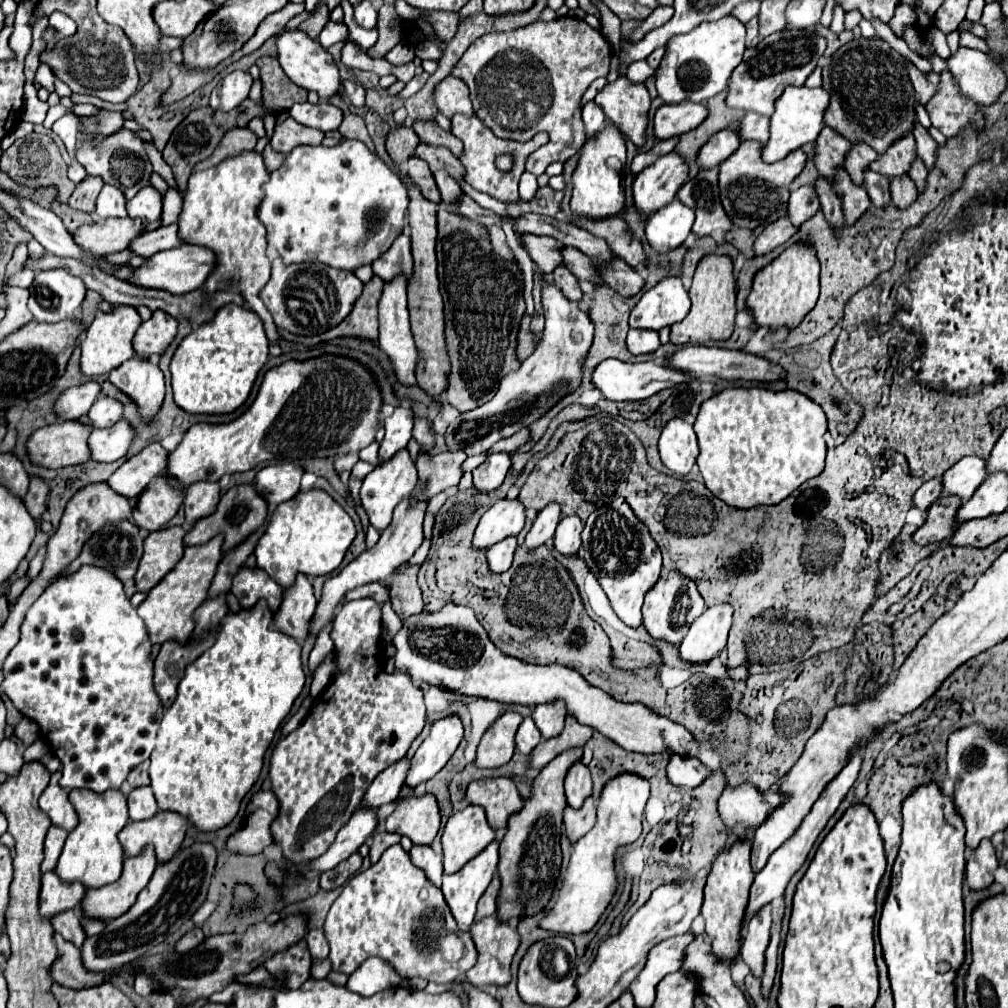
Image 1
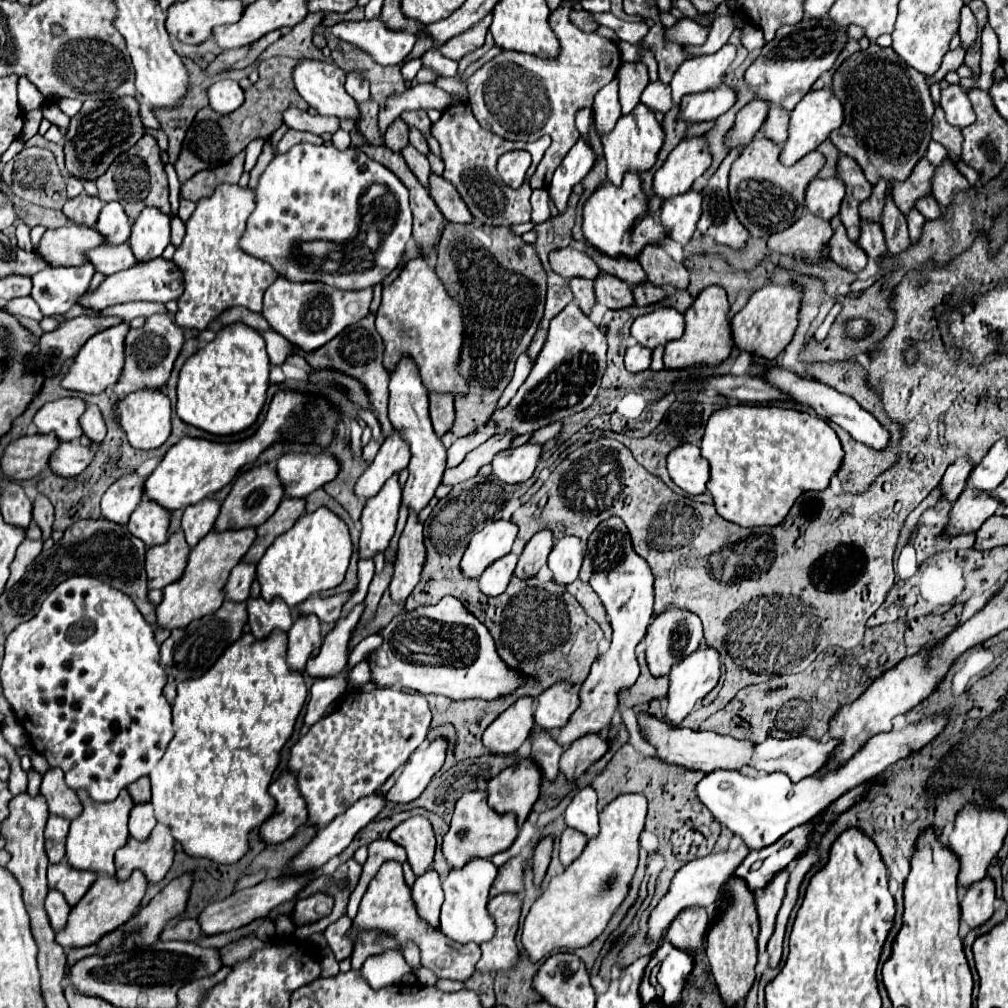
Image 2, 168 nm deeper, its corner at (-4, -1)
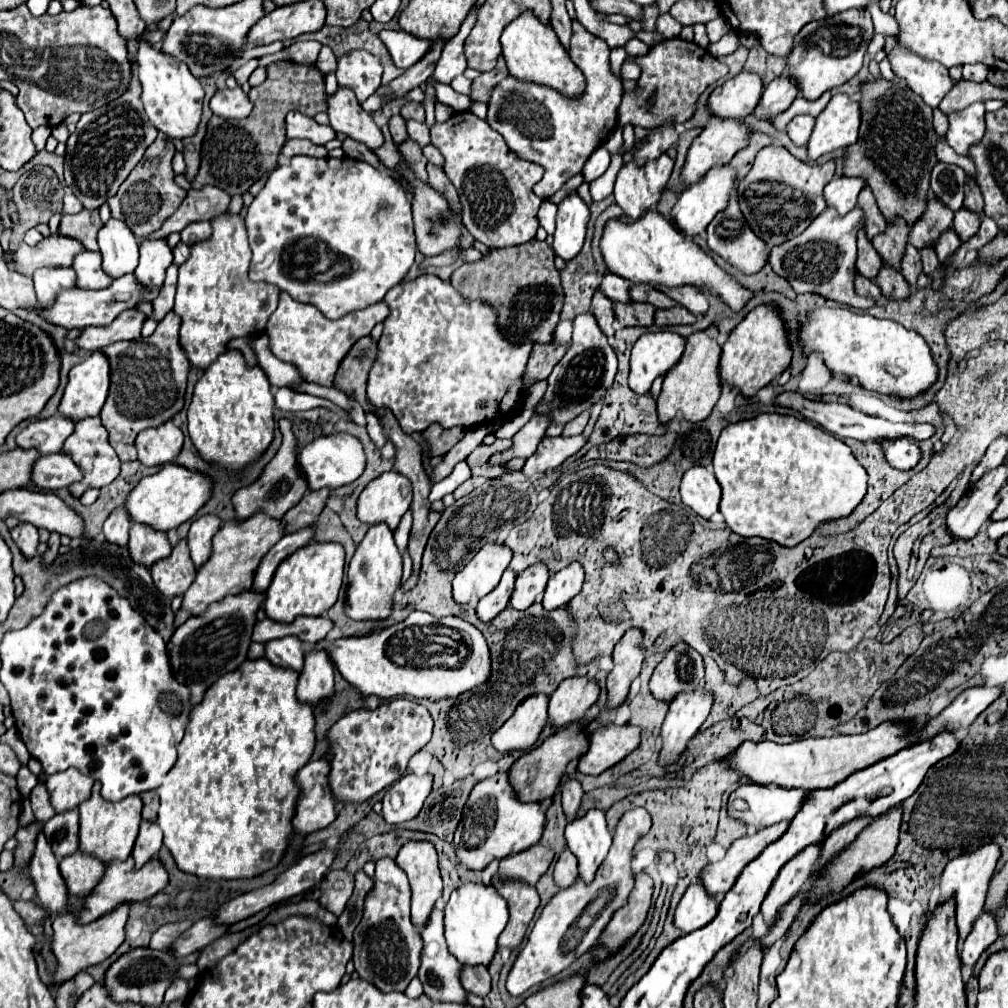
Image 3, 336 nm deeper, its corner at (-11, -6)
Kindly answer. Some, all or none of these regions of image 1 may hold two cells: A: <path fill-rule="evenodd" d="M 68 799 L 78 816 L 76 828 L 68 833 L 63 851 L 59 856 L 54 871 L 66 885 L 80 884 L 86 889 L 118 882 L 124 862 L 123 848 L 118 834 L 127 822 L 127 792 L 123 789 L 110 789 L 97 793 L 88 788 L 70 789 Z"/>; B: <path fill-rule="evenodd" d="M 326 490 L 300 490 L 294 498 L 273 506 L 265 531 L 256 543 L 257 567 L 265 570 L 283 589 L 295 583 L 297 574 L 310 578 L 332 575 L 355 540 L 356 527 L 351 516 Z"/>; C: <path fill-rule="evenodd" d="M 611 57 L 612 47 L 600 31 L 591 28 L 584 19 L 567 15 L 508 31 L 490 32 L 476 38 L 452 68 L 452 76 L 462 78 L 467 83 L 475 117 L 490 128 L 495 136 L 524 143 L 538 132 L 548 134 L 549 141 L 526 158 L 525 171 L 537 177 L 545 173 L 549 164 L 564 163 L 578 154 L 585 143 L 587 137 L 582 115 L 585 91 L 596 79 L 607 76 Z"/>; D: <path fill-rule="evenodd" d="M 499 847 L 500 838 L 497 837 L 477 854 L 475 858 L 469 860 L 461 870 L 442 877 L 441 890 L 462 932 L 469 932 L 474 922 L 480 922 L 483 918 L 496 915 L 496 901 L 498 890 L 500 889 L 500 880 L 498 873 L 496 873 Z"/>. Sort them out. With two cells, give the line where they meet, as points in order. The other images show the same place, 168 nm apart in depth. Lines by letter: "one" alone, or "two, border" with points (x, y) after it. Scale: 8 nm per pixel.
A: one
B: one
C: one
D: two, border (495, 872), (477, 900), (473, 916), (474, 921)

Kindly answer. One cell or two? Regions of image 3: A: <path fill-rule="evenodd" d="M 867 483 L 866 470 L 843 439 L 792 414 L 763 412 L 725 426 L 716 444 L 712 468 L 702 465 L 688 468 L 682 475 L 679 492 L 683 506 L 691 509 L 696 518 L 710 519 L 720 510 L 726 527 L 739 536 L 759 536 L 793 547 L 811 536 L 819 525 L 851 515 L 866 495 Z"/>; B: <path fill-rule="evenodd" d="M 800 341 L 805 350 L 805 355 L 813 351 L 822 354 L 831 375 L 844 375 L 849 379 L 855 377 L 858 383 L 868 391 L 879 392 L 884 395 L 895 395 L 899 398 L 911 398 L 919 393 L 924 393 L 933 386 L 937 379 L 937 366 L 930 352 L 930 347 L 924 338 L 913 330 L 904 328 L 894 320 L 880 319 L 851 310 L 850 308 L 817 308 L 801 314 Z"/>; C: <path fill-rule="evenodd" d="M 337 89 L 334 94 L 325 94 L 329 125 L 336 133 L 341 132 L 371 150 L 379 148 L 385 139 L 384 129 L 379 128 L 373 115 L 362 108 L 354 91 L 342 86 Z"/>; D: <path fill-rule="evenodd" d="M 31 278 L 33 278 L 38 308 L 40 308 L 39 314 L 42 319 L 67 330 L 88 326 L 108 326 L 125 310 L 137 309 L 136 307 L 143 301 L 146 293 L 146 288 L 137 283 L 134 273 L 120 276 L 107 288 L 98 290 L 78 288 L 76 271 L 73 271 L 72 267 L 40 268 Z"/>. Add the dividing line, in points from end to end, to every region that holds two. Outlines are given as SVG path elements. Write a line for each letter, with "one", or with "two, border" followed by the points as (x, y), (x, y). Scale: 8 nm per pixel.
A: two, border (712, 468), (715, 479), (720, 487), (719, 509)
B: one
C: one
D: two, border (77, 287), (64, 289), (50, 305), (40, 308)

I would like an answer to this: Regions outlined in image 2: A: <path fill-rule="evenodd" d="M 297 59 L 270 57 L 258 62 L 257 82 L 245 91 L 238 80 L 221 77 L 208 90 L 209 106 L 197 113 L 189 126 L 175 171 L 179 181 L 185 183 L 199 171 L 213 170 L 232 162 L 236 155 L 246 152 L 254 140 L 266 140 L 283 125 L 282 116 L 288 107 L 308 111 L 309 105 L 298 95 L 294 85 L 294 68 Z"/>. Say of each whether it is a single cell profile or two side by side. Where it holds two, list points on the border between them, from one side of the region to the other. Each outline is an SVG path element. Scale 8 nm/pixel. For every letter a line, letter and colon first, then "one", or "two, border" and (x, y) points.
A: two, border (244, 91), (243, 102), (227, 114), (219, 114), (209, 106)

